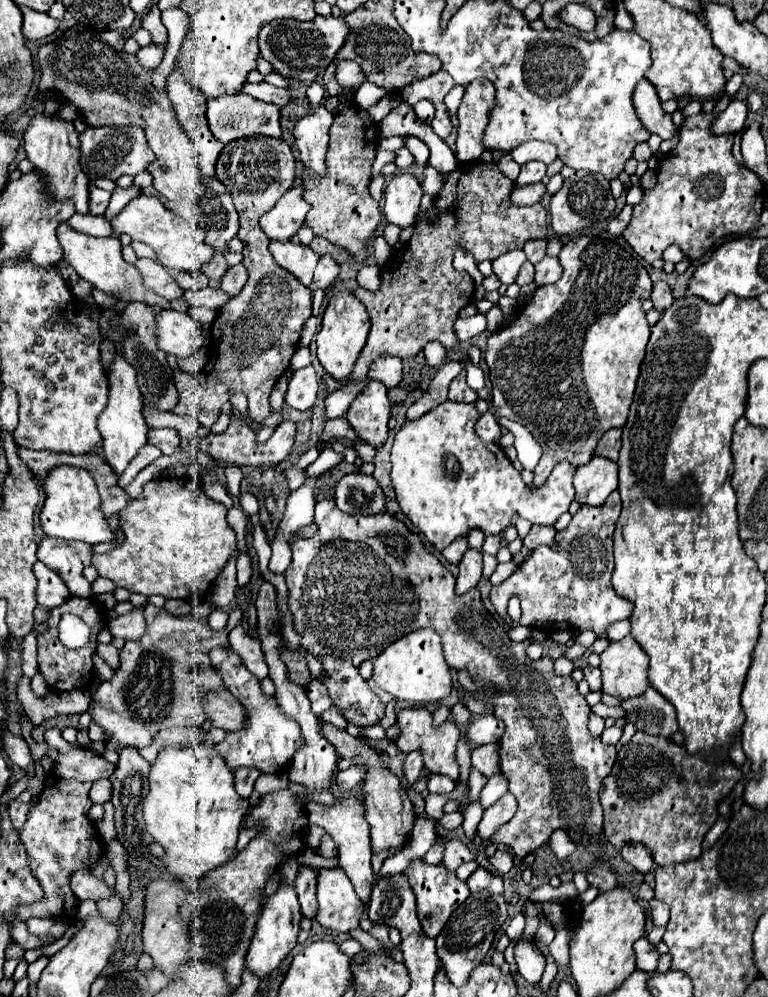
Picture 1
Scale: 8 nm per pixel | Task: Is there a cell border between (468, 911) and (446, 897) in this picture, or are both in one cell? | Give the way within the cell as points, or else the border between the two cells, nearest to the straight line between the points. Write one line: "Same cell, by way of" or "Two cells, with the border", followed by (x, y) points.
Two cells, with the border (435, 939), (448, 922), (450, 915), (471, 894)

